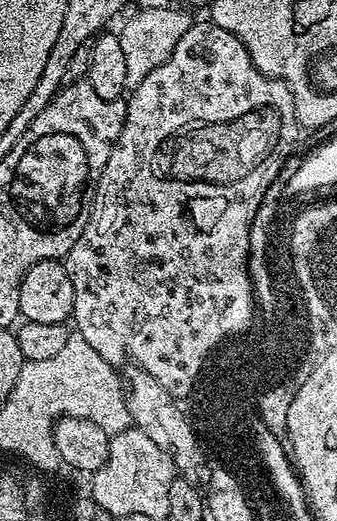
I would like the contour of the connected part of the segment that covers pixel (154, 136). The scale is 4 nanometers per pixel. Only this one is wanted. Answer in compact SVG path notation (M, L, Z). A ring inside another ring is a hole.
M204 20L196 21L177 40L177 48L141 84L137 84L130 91L126 99L127 111L125 112L125 124L121 128L121 136L109 156L109 164L101 172L99 181L95 184L95 200L91 204L91 219L85 224L85 232L77 236L77 244L69 248L66 258L62 259L64 268L69 272L69 280L73 280L73 312L71 318L75 322L74 329L78 337L84 338L91 348L96 349L97 354L107 361L110 366L122 367L126 358L140 369L146 370L161 384L176 396L190 395L195 389L195 382L191 378L193 360L191 360L191 328L189 322L183 320L183 310L187 304L187 298L191 296L191 324L197 324L197 354L203 354L208 359L216 353L214 344L223 336L239 330L246 335L250 331L251 317L257 314L255 304L256 291L253 289L251 274L248 270L248 254L250 252L250 230L257 218L249 218L249 212L253 208L251 204L251 148L253 138L267 138L269 132L275 132L279 112L289 102L295 102L291 90L285 83L276 78L263 74L253 64L245 44L231 32L225 32L216 22Z

